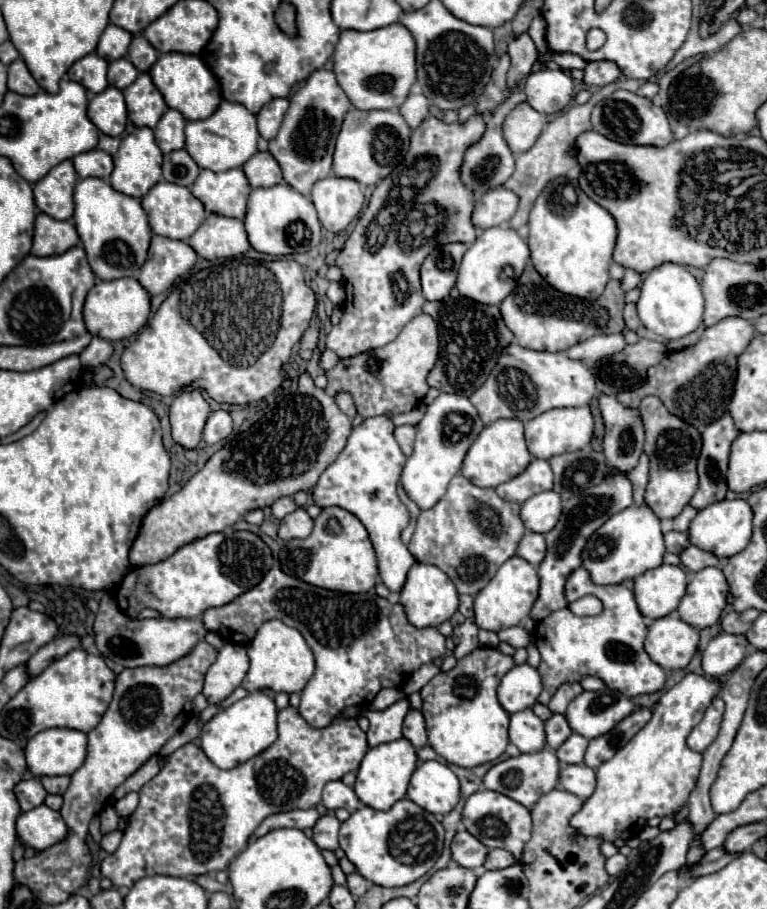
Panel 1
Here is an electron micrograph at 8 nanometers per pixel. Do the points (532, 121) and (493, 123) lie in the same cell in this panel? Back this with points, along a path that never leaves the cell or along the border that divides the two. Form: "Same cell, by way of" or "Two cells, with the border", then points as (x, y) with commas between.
Two cells, with the border (515, 157), (508, 143), (504, 140), (502, 124), (505, 117), (514, 109), (516, 104), (526, 101)

